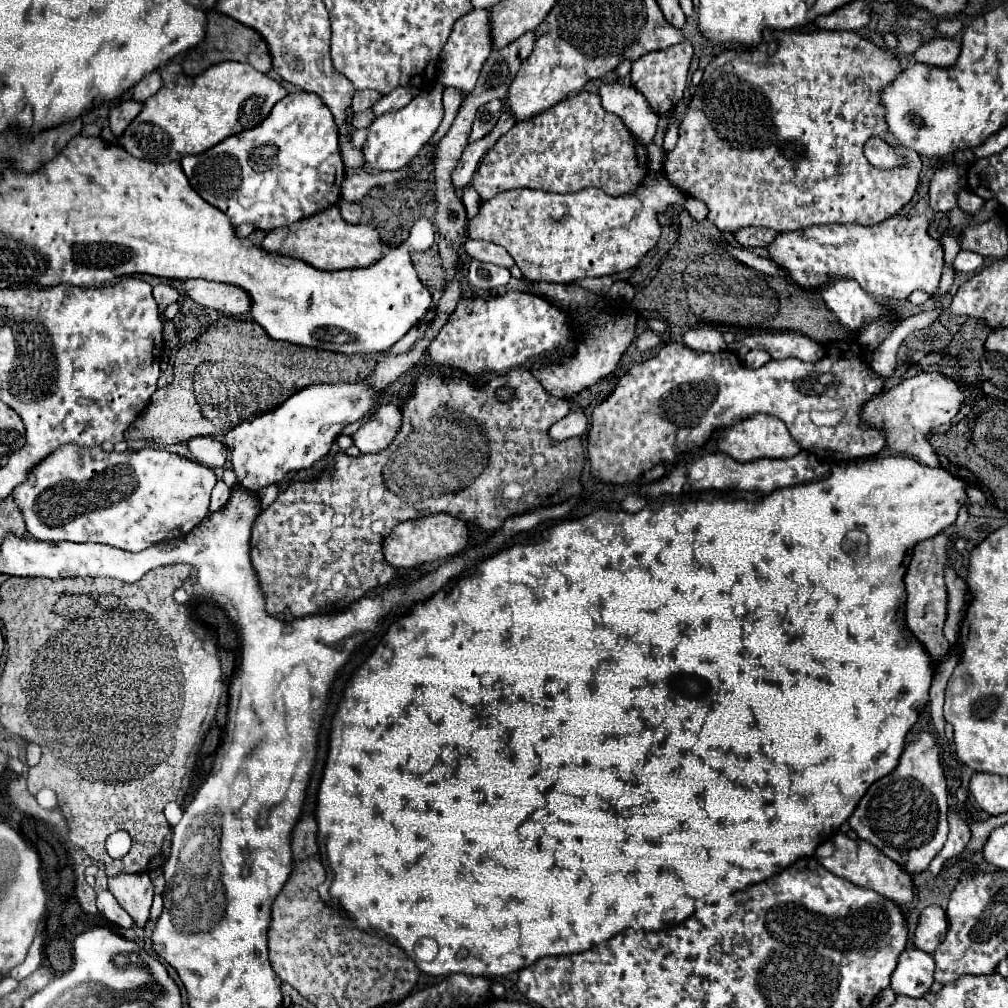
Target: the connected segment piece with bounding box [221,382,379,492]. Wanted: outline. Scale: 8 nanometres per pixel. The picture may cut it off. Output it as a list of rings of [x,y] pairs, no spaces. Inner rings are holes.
[[[313,384],[295,392],[275,410],[249,418],[223,436],[223,446],[231,450],[231,466],[237,484],[249,492],[257,492],[267,484],[277,484],[289,472],[307,470],[317,464],[331,448],[337,434],[369,414],[379,400],[369,384]]]

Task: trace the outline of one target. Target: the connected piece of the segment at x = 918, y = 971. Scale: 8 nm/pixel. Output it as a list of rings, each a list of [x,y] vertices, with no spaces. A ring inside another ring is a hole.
[[[911,948],[899,956],[899,964],[891,976],[891,988],[895,994],[919,998],[929,992],[933,984],[935,960],[931,954]]]

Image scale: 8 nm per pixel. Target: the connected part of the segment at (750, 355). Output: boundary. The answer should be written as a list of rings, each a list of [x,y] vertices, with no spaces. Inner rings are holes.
[[[749,350],[743,358],[743,364],[747,368],[761,368],[763,364],[767,364],[771,360],[771,356],[767,356],[767,352],[763,350]]]

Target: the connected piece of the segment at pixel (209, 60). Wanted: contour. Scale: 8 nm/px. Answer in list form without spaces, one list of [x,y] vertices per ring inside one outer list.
[[[217,10],[207,12],[207,28],[205,28],[205,38],[187,52],[183,60],[183,72],[187,76],[197,76],[199,72],[207,70],[213,64],[225,62],[225,60],[235,60],[235,62],[245,62],[257,68],[259,72],[269,72],[271,70],[271,56],[263,44],[263,38],[255,30],[247,30],[247,26],[229,20],[229,16],[219,14]]]

